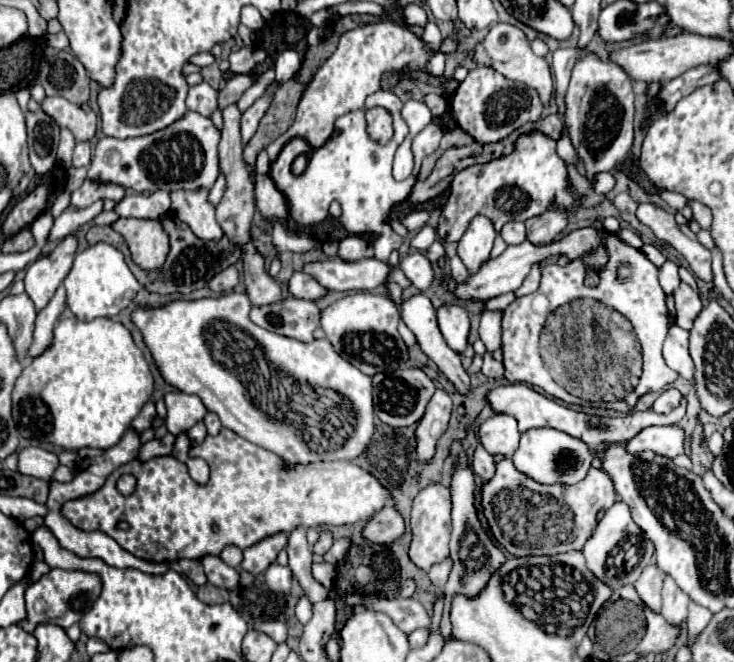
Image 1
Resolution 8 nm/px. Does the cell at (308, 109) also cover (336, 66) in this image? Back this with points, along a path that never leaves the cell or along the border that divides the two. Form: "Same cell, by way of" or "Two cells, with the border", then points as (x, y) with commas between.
Same cell, by way of (322, 107)

